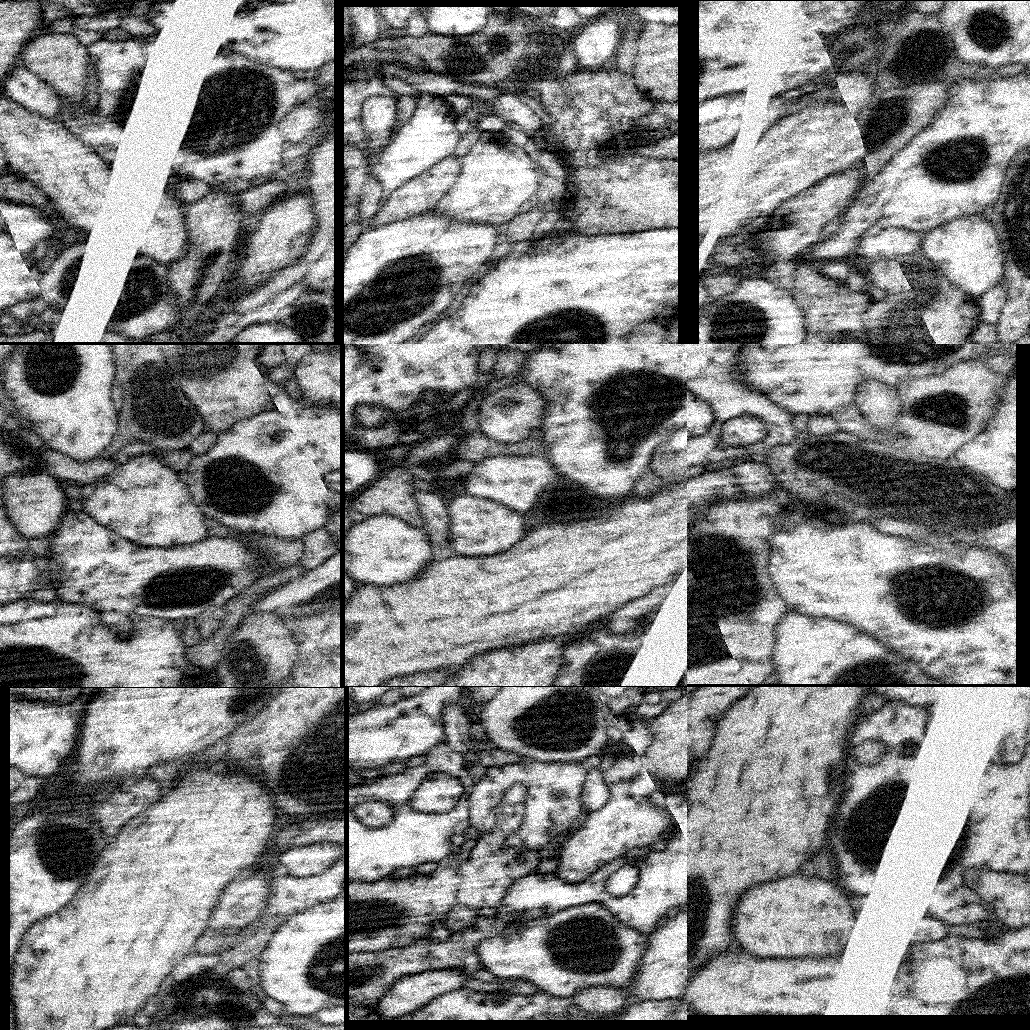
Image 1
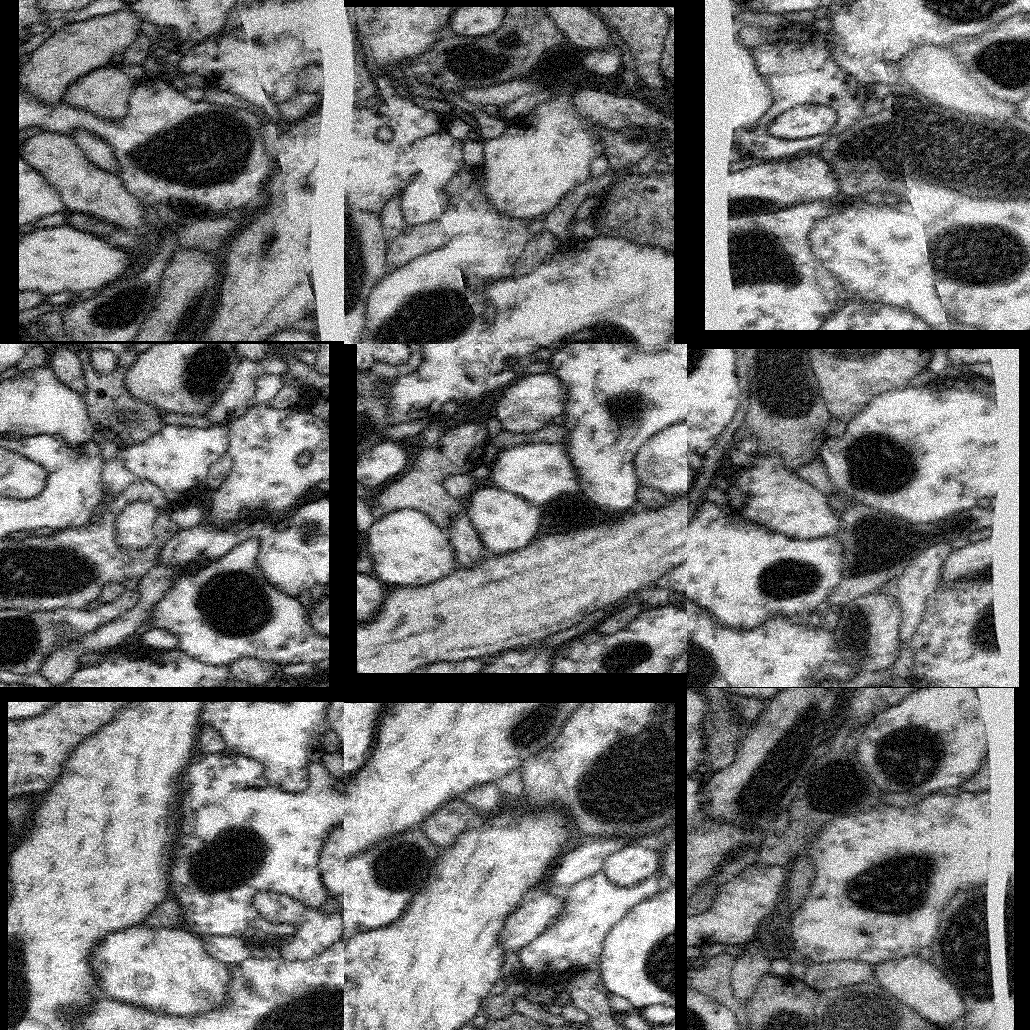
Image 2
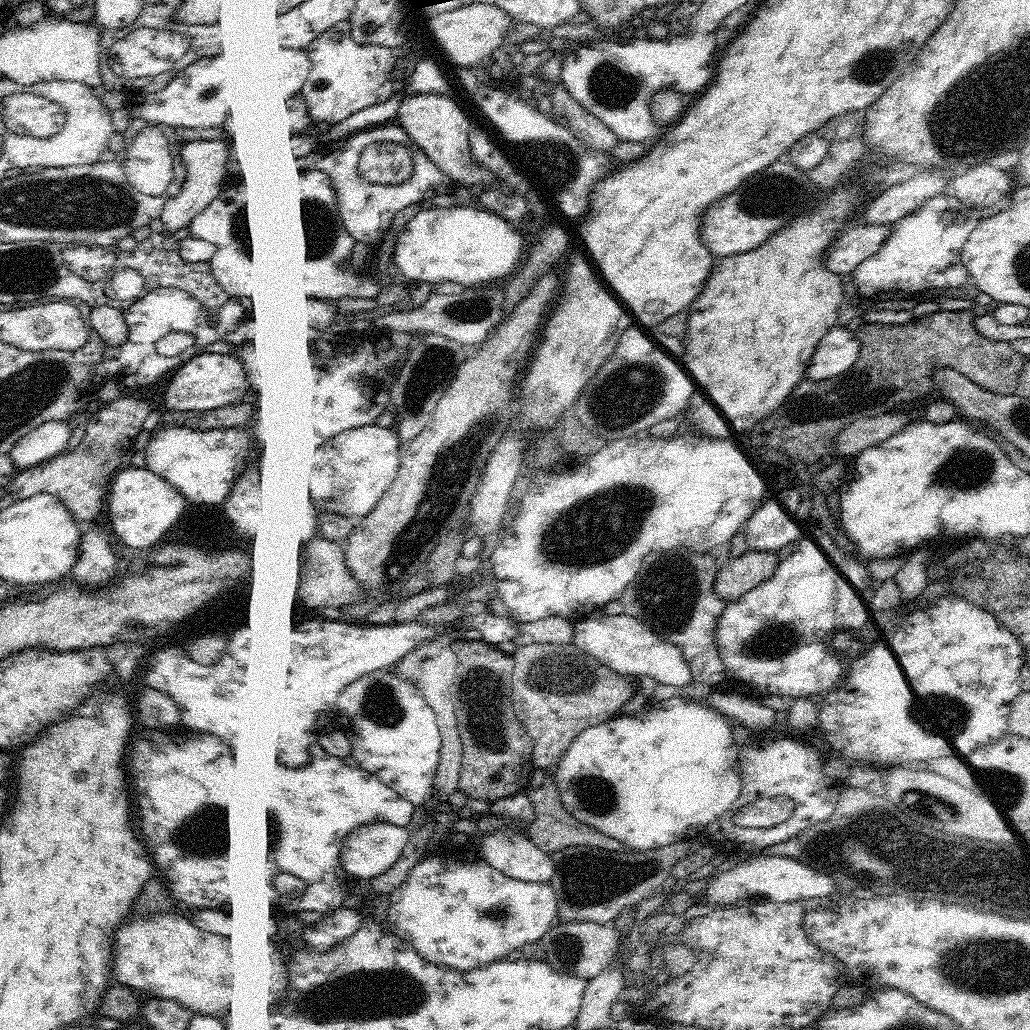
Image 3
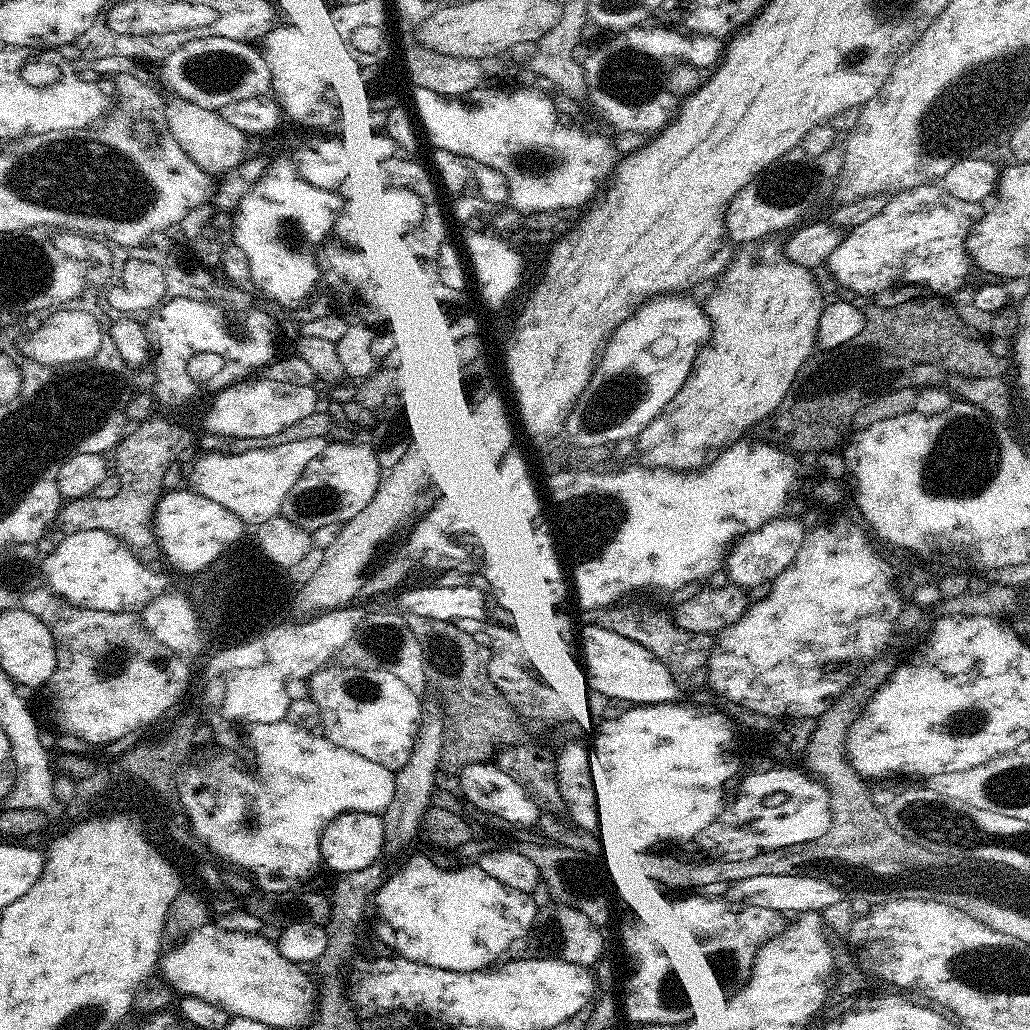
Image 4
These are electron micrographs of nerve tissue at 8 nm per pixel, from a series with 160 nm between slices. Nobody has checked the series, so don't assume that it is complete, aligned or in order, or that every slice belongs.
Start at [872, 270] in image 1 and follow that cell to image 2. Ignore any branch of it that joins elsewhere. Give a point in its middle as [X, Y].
[824, 978]

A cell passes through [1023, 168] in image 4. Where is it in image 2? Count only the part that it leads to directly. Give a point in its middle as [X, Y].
[666, 951]

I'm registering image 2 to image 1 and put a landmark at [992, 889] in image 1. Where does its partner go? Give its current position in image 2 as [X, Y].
[286, 907]

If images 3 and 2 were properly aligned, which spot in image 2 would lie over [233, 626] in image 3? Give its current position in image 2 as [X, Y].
[619, 620]

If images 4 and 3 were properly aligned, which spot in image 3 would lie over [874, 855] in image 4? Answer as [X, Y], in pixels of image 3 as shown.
[881, 851]

